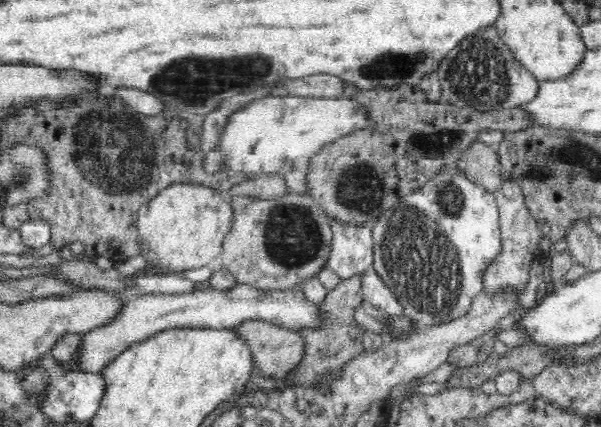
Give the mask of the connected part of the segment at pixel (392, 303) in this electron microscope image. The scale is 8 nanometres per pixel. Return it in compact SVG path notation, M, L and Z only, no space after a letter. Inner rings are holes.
M372 268L363 273L361 289L363 290L365 301L369 305L373 305L373 307L381 311L384 315L407 316L397 296L393 294L393 291L387 287L387 284Z

